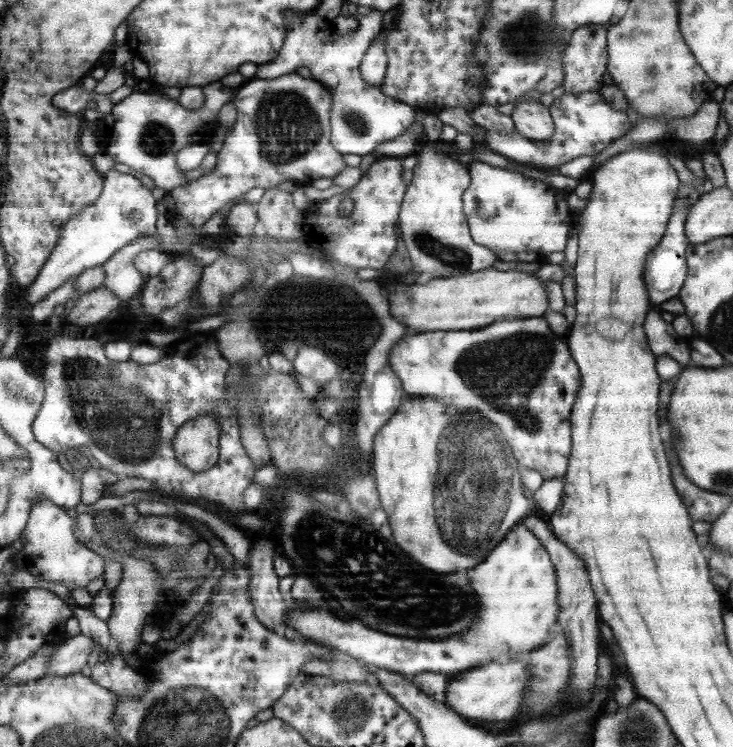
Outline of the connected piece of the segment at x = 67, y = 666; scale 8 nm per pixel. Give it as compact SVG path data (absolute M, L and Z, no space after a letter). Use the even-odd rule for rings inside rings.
M83 633L73 636L53 651L47 675L68 676L80 673L86 664L99 656L98 650L92 638Z

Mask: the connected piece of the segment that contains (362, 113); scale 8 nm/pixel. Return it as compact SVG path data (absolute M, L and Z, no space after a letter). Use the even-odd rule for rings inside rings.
M371 10L368 15L361 16L358 29L349 35L341 35L333 22L322 20L315 12L300 16L287 12L285 16L289 27L284 48L279 50L274 61L257 65L254 78L278 78L297 72L302 66L311 70L312 78L333 92L332 146L338 153L361 157L371 154L378 144L398 138L414 122L414 107L388 98L381 87L369 85L360 70L367 50L384 26L382 12Z

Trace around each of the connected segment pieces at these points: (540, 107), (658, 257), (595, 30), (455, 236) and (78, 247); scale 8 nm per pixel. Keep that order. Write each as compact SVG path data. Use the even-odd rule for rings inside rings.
M522 99L511 113L516 132L531 140L549 139L554 132L551 112L539 99Z
M678 207L674 214L671 214L671 220L668 221L668 230L664 234L663 240L652 250L646 264L646 285L651 293L652 302L658 306L670 298L679 294L685 278L687 277L687 250L689 240L685 233L685 224L689 213L688 207Z
M588 24L576 29L568 36L567 47L563 52L563 71L566 80L562 88L565 93L597 92L602 86L602 76L607 70L607 29L602 24Z
M426 144L415 155L418 164L413 168L413 179L404 197L399 224L401 237L412 259L412 272L446 278L490 268L496 260L495 252L473 241L463 211L463 194L471 183L467 167L461 165L456 156L436 152L432 144Z
M114 168L110 169L105 177L107 181L104 183L104 190L99 196L99 200L71 217L71 220L65 225L55 249L51 252L47 264L40 271L37 281L30 288L26 288L25 300L27 306L34 306L36 302L42 301L48 293L60 288L72 277L78 277L83 270L103 265L118 253L123 246L131 244L132 241L136 241L140 237L156 233L156 216L158 216L158 212L156 212L155 195L150 194L150 189L144 188L142 182L134 175L119 172Z

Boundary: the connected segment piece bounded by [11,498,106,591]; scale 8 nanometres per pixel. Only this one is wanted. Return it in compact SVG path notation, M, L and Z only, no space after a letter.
M42 498L32 506L20 542L22 548L11 560L18 569L27 570L34 578L62 584L72 591L87 588L90 581L105 575L104 557L100 557L75 538L72 519L48 498Z

